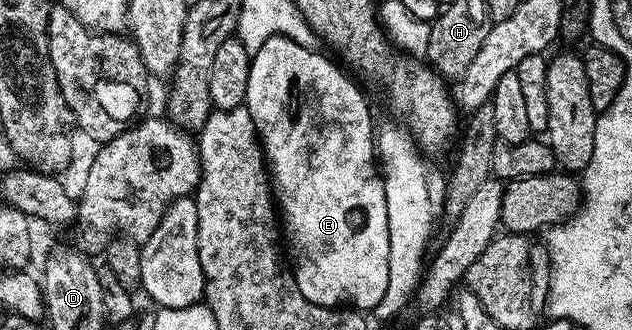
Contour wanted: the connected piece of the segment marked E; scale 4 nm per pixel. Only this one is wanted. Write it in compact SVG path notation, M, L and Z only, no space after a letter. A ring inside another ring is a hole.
M280 35L269 37L269 41L265 41L265 45L261 45L261 49L257 49L252 54L245 105L253 117L259 142L263 145L273 198L281 212L281 227L285 232L285 243L286 246L287 243L291 246L291 255L295 258L293 274L297 281L297 289L301 289L305 301L313 305L354 309L360 313L367 313L379 304L381 297L385 297L385 289L389 289L389 213L385 209L385 185L377 162L377 127L376 124L371 124L371 107L367 104L362 89L350 79L352 76L342 66L339 68L333 60L326 59L321 52L322 50L319 49L313 51L305 49L305 45L297 45L297 41L289 41Z

